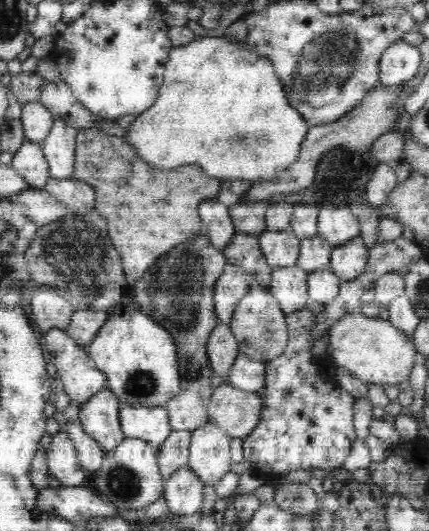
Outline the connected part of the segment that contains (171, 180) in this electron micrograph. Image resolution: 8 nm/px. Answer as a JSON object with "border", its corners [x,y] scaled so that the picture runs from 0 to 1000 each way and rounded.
{"border":[[[228,241],[186,243],[179,252],[177,294],[172,301],[170,335],[200,343],[224,360],[224,380],[217,403],[228,399],[252,426],[261,460],[275,475],[284,475],[284,497],[289,514],[298,524],[298,539],[312,535],[312,527],[326,527],[350,497],[364,493],[373,475],[392,475],[410,460],[452,448],[471,437],[471,414],[462,411],[462,384],[485,373],[506,373],[515,354],[524,352],[522,339],[480,331],[471,315],[457,309],[424,311],[424,316],[406,320],[368,320],[354,311],[331,303],[317,294],[308,273],[289,258],[247,252]]]}

